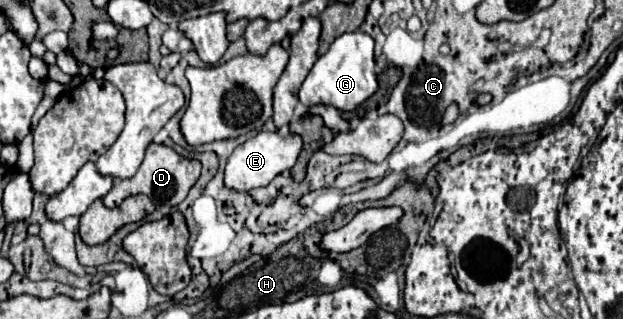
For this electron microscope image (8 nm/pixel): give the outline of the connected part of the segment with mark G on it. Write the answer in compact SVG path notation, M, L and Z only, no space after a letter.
M352 31L340 35L330 49L318 57L306 81L300 87L300 101L310 105L332 105L338 111L354 111L378 89L376 63L374 59L374 39L364 35L364 31Z

